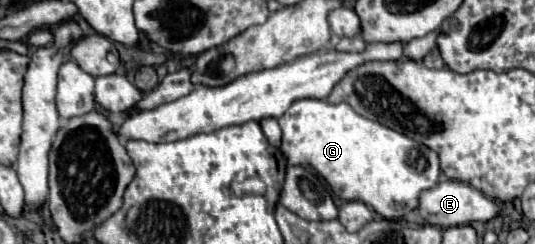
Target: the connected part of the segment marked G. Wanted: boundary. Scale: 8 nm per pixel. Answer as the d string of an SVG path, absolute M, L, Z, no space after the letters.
M317 98L297 100L279 118L283 130L281 152L287 164L309 164L331 186L341 200L359 200L387 220L411 214L419 204L421 190L439 180L439 158L425 144L359 116L349 104L329 104Z

